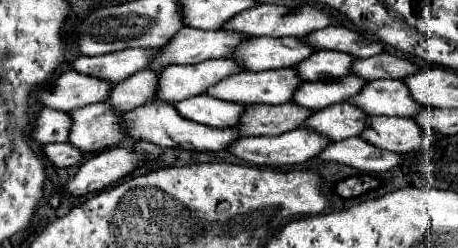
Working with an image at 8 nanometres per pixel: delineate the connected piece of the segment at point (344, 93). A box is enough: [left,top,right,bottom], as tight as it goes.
[292,75,366,111]

